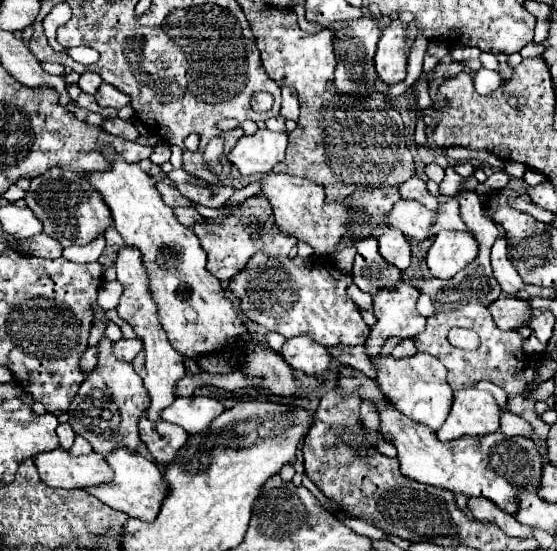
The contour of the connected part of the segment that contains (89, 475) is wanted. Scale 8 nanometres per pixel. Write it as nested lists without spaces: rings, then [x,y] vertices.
[[[56,448],[34,456],[34,460],[42,482],[52,488],[90,488],[108,484],[114,476],[108,462],[96,452],[74,458],[66,450]]]

